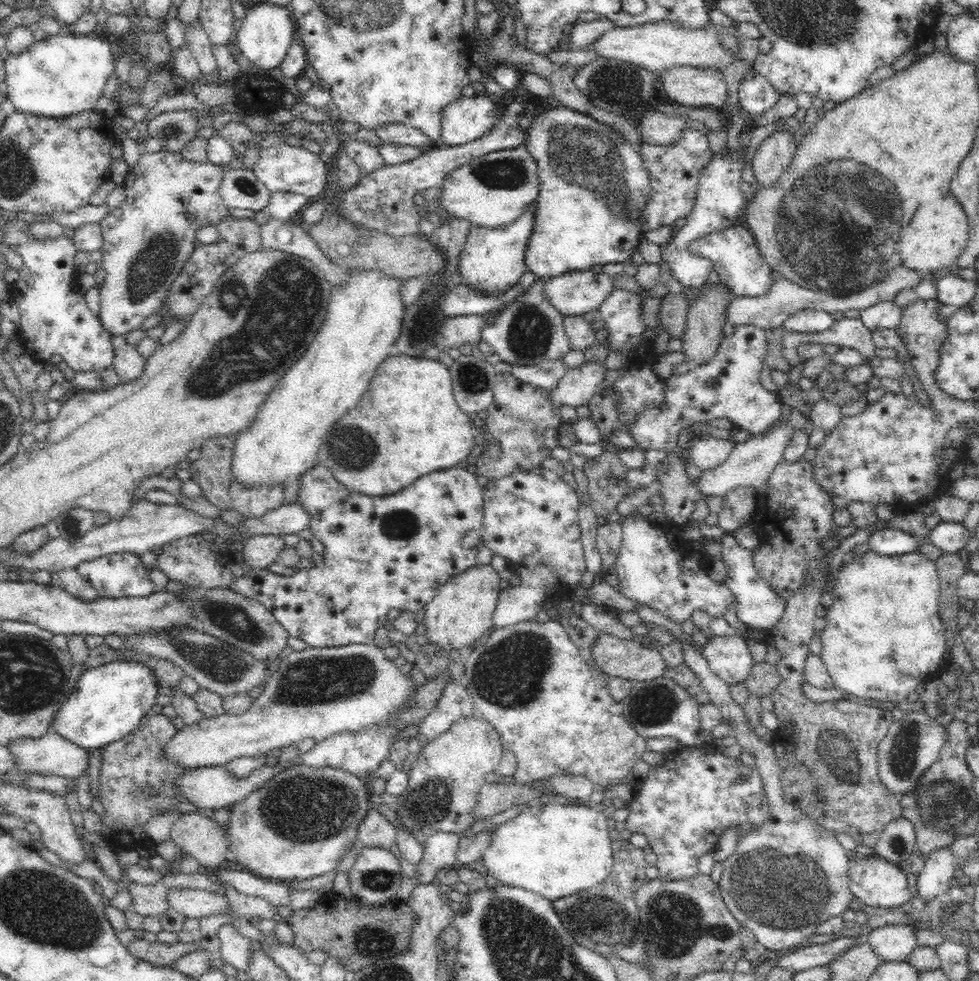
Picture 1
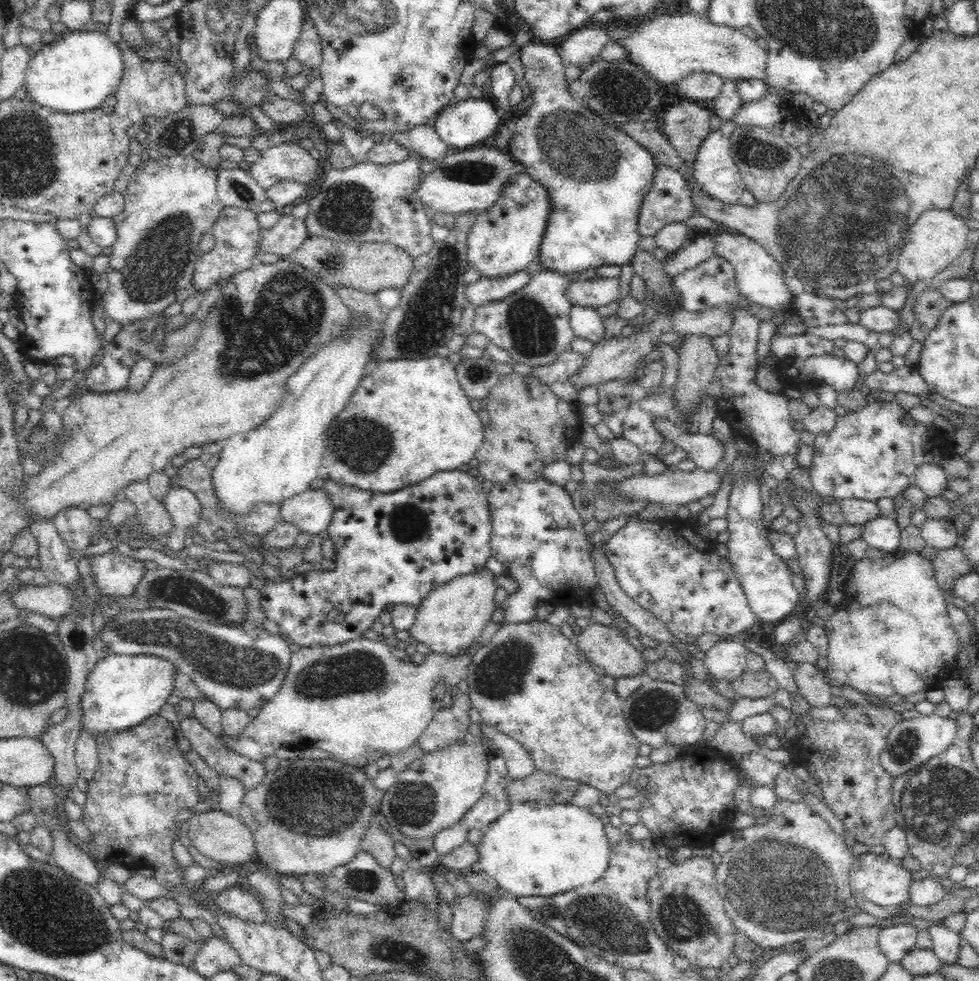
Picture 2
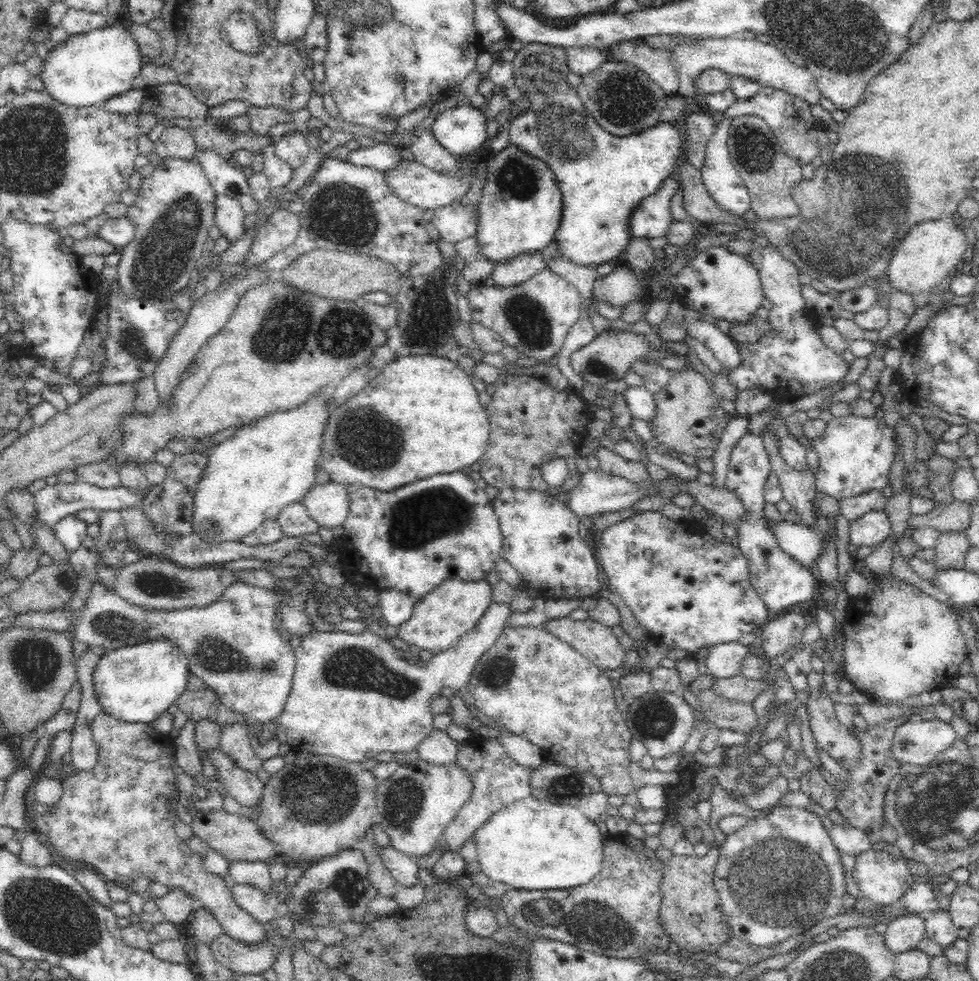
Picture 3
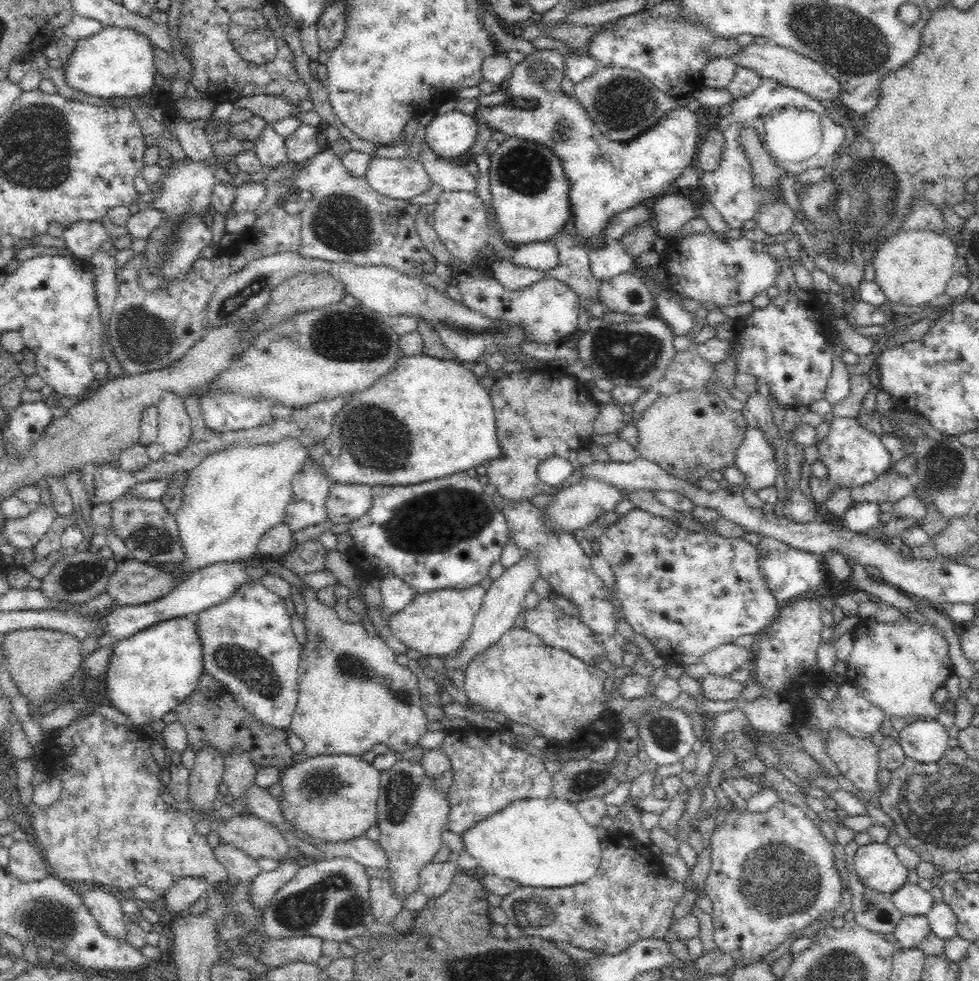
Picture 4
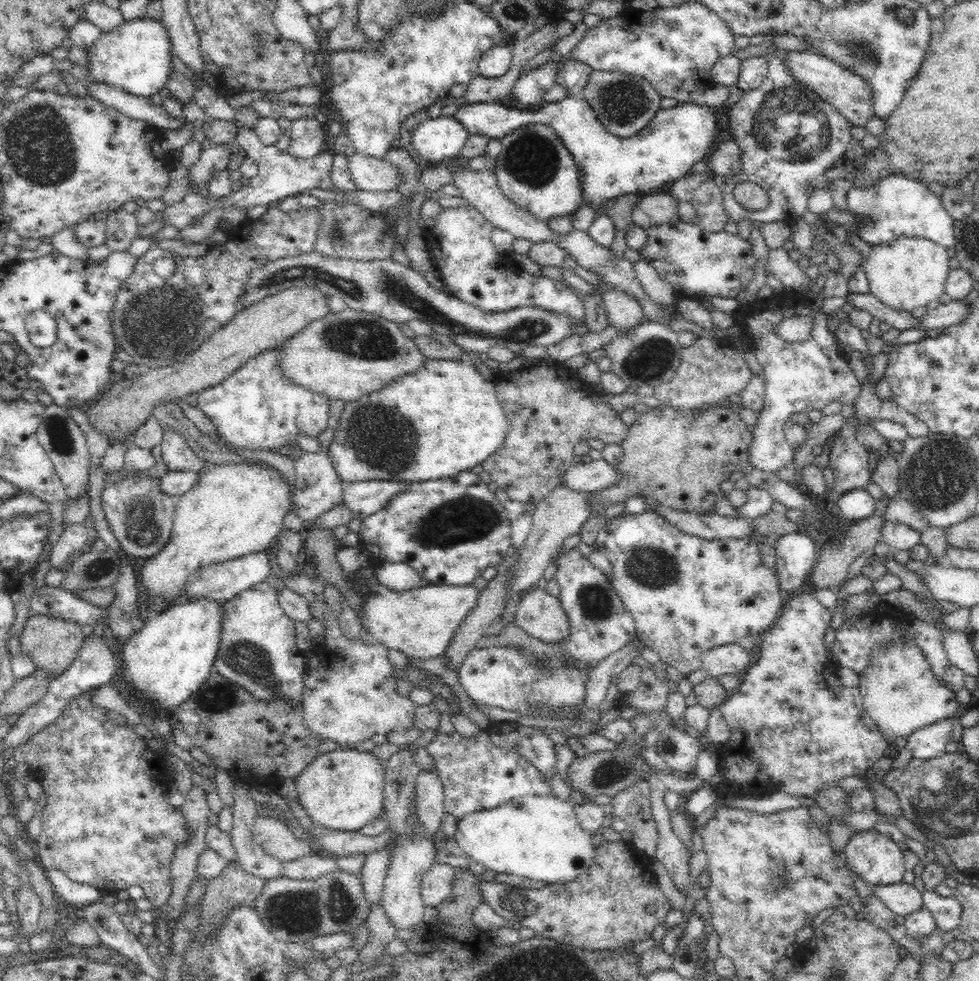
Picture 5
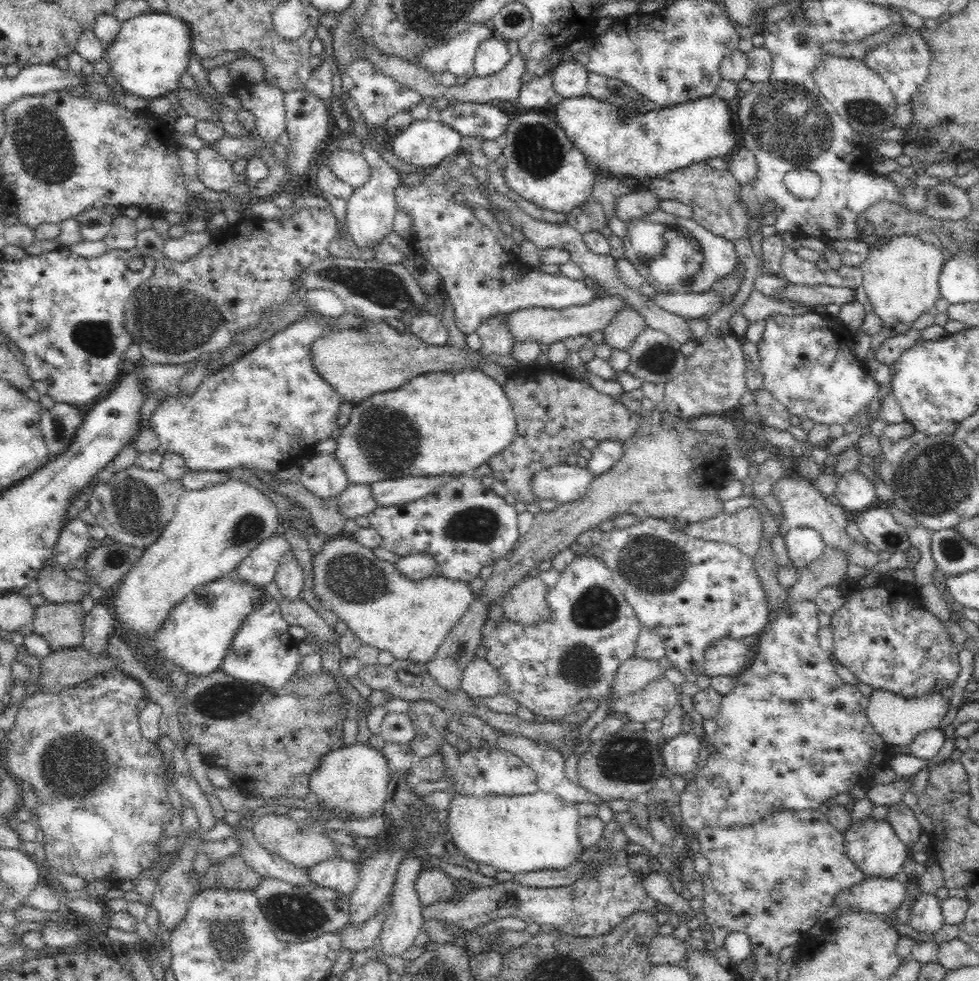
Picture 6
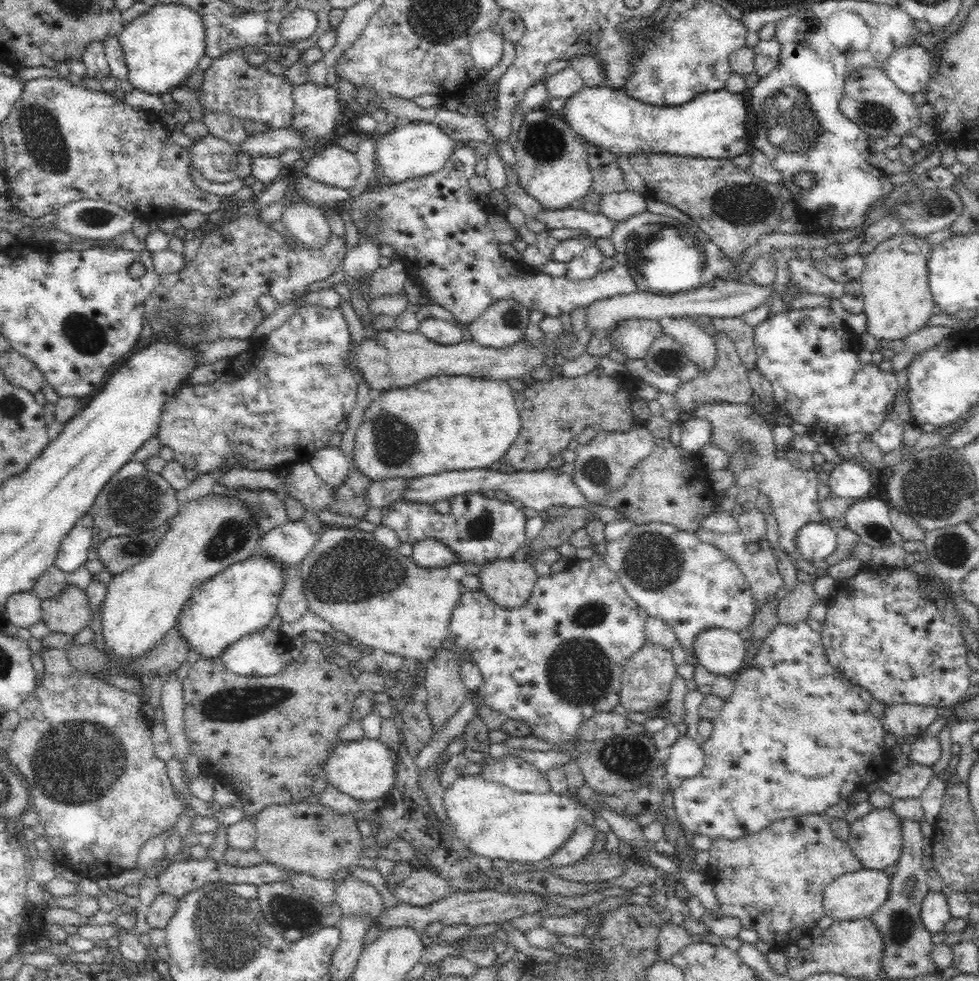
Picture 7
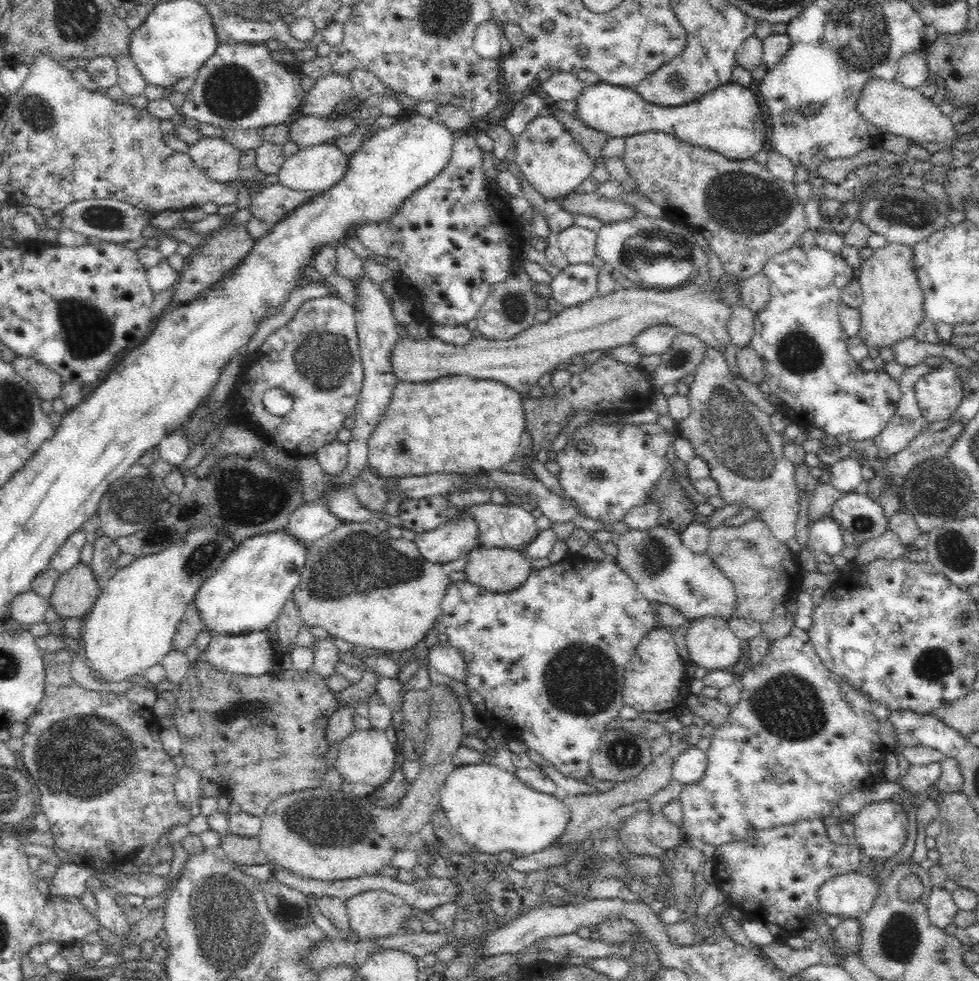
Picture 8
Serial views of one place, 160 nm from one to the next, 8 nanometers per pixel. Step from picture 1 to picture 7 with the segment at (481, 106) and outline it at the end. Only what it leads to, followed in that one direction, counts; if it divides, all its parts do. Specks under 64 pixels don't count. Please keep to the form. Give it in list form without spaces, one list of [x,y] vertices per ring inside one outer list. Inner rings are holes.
[[[411,121],[402,128],[390,128],[384,135],[375,136],[374,178],[367,186],[379,189],[438,172],[445,167],[458,142],[434,124]]]

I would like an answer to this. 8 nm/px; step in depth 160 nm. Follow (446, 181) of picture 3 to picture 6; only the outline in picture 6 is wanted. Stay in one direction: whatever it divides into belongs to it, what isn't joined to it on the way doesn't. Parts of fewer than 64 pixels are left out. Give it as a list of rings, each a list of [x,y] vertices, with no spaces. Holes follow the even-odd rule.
[[[329,145],[324,162],[332,169],[332,173],[342,182],[358,188],[370,178],[370,165],[360,153],[341,150]]]

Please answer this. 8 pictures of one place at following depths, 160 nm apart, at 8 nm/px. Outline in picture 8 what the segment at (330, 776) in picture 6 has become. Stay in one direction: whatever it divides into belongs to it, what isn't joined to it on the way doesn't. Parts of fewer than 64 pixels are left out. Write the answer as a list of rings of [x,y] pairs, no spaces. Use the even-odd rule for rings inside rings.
[[[371,727],[368,730],[354,730],[348,734],[339,744],[339,753],[335,767],[340,772],[344,781],[357,782],[362,785],[363,782],[374,786],[374,788],[388,782],[396,766],[397,752],[394,749],[394,743],[390,742],[384,731]]]

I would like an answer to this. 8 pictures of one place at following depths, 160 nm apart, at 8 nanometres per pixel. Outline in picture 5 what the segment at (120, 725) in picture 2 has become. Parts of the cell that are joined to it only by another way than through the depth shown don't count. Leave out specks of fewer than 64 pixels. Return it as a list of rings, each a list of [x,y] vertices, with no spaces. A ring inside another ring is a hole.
[[[197,597],[185,599],[179,604],[150,615],[138,626],[138,630],[126,641],[122,648],[122,664],[124,678],[136,688],[136,694],[162,706],[162,708],[175,711],[176,706],[181,706],[188,698],[208,680],[211,668],[214,666],[224,630],[224,603],[216,600]]]

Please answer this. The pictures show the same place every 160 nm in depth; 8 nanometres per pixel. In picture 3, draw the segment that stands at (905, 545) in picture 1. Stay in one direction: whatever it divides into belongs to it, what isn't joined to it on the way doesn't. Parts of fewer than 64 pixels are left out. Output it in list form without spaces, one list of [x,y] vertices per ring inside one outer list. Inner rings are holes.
[[[870,510],[849,524],[850,544],[856,548],[880,544],[889,537],[891,525],[884,511]]]

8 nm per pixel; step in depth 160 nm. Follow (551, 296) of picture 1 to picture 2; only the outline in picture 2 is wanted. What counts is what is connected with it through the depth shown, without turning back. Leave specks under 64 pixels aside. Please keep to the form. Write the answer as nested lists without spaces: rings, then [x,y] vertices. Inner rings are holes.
[[[600,277],[589,280],[570,280],[567,297],[573,306],[600,308],[610,302],[618,301],[621,296],[620,279]]]

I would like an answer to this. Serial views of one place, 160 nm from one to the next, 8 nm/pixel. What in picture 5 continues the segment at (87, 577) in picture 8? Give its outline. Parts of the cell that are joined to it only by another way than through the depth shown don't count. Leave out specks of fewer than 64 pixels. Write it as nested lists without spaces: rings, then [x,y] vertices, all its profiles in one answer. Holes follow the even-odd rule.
[[[31,615],[20,634],[21,652],[29,652],[36,668],[50,670],[53,676],[65,671],[74,662],[80,646],[84,645],[85,635],[81,625],[45,615]]]

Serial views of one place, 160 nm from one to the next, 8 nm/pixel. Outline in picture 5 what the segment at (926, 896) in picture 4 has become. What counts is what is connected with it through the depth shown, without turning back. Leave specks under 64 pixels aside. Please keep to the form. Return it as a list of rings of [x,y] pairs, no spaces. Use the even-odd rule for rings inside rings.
[[[896,882],[894,884],[872,885],[873,894],[894,914],[905,917],[920,910],[923,906],[922,895],[913,884]]]

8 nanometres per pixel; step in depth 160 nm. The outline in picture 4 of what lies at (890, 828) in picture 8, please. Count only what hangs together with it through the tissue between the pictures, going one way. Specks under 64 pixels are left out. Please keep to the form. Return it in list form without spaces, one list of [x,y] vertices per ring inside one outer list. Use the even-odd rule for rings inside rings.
[[[887,843],[859,846],[853,858],[853,868],[864,886],[884,894],[892,894],[907,883],[909,868],[898,858],[895,848]]]

